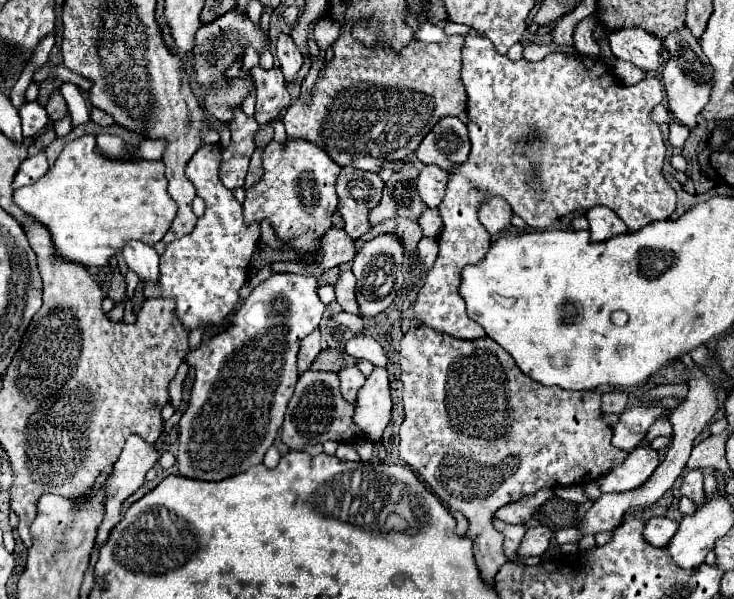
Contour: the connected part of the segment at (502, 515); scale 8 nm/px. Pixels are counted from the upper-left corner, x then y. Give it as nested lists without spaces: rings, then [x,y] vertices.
[[[540,489],[534,495],[528,495],[520,501],[514,501],[514,503],[500,507],[496,511],[496,519],[504,521],[504,523],[526,523],[532,517],[532,513],[552,495],[554,495],[554,489]]]

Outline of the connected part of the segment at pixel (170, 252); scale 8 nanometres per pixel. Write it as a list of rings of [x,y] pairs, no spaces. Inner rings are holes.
[[[206,145],[194,153],[186,167],[188,179],[194,183],[198,197],[206,201],[206,213],[198,219],[198,225],[194,231],[178,241],[168,243],[166,253],[160,257],[160,285],[148,285],[144,287],[144,297],[154,299],[154,297],[174,297],[176,299],[176,315],[180,317],[182,325],[192,331],[196,327],[220,327],[224,319],[236,309],[240,301],[240,287],[244,285],[248,277],[248,265],[254,255],[256,243],[260,239],[260,227],[258,223],[246,225],[242,219],[242,205],[234,199],[232,191],[226,189],[220,183],[218,177],[218,167],[220,167],[220,147],[218,145]]]

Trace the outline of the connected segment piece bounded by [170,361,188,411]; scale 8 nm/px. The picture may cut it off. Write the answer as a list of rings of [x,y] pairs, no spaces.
[[[186,361],[180,365],[180,369],[178,369],[178,373],[176,373],[176,377],[172,379],[172,383],[170,383],[170,403],[172,403],[172,407],[178,411],[178,407],[180,407],[180,403],[182,403],[182,381],[184,381],[184,377],[186,377],[186,373],[188,373],[188,365],[186,365]]]

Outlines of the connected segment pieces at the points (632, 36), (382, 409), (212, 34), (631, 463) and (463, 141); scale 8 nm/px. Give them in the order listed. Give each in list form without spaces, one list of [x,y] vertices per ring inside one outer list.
[[[626,27],[612,31],[608,35],[612,53],[624,61],[634,63],[636,67],[644,69],[646,73],[658,71],[658,57],[662,39],[656,35],[650,35],[646,29],[640,27]]]
[[[374,367],[364,387],[358,391],[356,411],[352,419],[366,439],[378,443],[382,439],[386,425],[390,423],[390,411],[392,399],[388,373],[384,367]]]
[[[228,11],[226,15],[218,17],[216,21],[202,25],[200,31],[196,33],[196,47],[192,51],[198,83],[208,87],[212,81],[224,79],[224,67],[228,67],[228,63],[232,63],[232,59],[236,59],[236,55],[244,55],[244,49],[250,43],[262,53],[262,47],[264,47],[262,31],[260,31],[260,27],[254,27],[248,17],[236,15],[236,11]]]
[[[638,445],[634,451],[626,455],[622,465],[614,467],[610,473],[596,479],[596,483],[602,493],[622,493],[636,489],[658,467],[658,457],[660,453],[654,451],[650,445]]]
[[[458,117],[440,119],[424,137],[416,155],[426,165],[438,165],[450,171],[456,163],[468,161],[470,139],[468,129]]]

